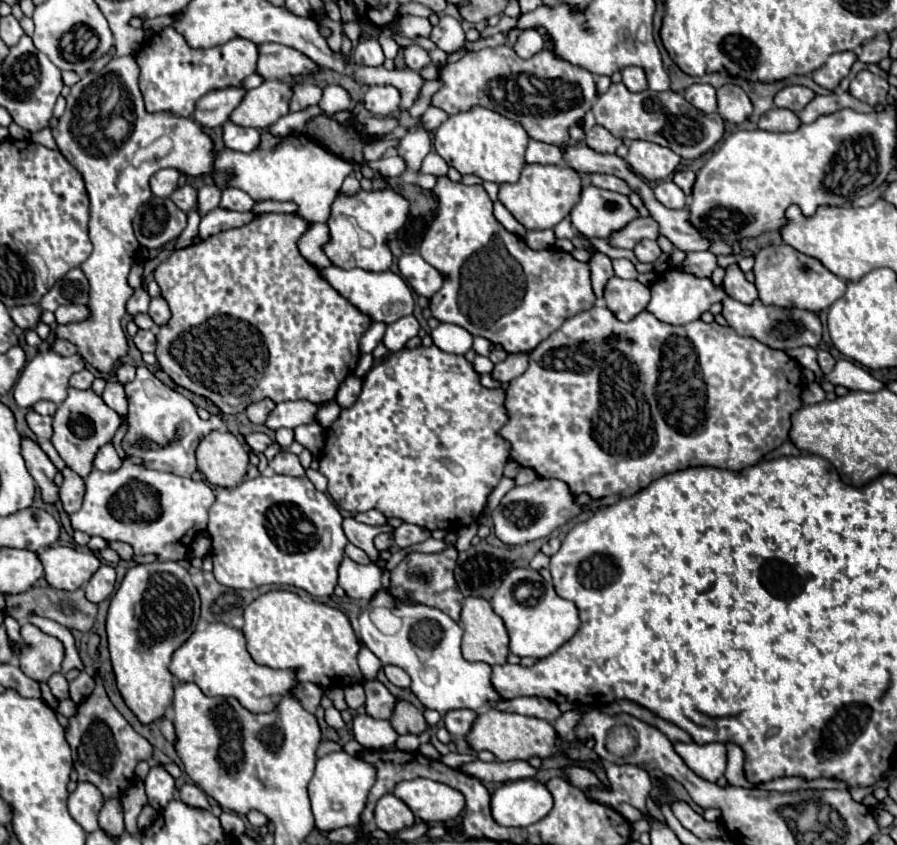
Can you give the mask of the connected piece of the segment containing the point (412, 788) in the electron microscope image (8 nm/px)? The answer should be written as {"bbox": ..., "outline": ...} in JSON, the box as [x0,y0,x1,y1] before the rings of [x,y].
{"bbox":[394,779,466,825],"outline":[[[412,779],[396,785],[394,795],[402,799],[416,817],[434,825],[460,817],[466,807],[464,795],[450,785],[432,779]]]}

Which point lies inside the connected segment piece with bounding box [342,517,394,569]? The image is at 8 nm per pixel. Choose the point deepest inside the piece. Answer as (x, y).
(362, 536)

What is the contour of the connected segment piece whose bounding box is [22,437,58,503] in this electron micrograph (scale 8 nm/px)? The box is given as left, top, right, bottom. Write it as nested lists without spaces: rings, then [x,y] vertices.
[[[22,437],[22,453],[24,453],[24,461],[26,461],[26,467],[32,475],[32,479],[36,481],[36,485],[42,491],[42,499],[48,503],[56,503],[58,487],[54,485],[54,477],[56,477],[58,469],[54,467],[54,463],[40,449],[40,445],[28,437]]]

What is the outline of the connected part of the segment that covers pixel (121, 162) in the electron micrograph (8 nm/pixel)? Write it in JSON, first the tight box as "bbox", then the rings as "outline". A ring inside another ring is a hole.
{"bbox":[52,55,216,373],"outline":[[[126,55],[126,57],[120,57],[120,59],[112,59],[102,71],[98,73],[86,73],[70,91],[70,95],[66,97],[66,111],[64,115],[60,117],[60,123],[56,129],[52,129],[52,135],[60,147],[60,153],[82,173],[84,177],[84,183],[86,183],[86,191],[88,191],[88,197],[90,197],[90,223],[88,223],[88,229],[90,229],[90,241],[94,245],[94,251],[92,255],[80,265],[80,269],[84,271],[84,275],[88,277],[90,281],[90,301],[88,301],[88,307],[90,307],[90,319],[88,321],[80,321],[80,323],[68,323],[68,325],[58,325],[55,330],[56,339],[66,339],[66,341],[72,341],[80,355],[92,365],[96,367],[100,373],[110,373],[116,363],[128,355],[130,347],[128,347],[128,339],[126,339],[126,333],[122,331],[122,317],[126,313],[126,303],[128,299],[132,297],[134,289],[128,285],[128,273],[130,273],[130,267],[134,263],[134,255],[138,251],[138,241],[134,237],[134,231],[132,231],[132,219],[134,215],[138,213],[138,207],[142,203],[146,203],[150,197],[152,197],[152,191],[150,191],[150,177],[158,171],[158,169],[164,169],[164,167],[174,167],[174,169],[186,169],[186,175],[192,175],[192,177],[214,177],[216,169],[216,147],[214,147],[214,141],[210,135],[206,135],[202,131],[202,127],[198,127],[198,123],[194,123],[194,119],[178,119],[170,113],[146,113],[144,109],[144,101],[142,101],[142,93],[138,89],[138,65],[136,65],[136,59],[132,55]],[[116,117],[128,117],[124,123],[124,135],[122,137],[110,137],[106,135],[106,129],[112,127],[112,119]],[[168,135],[172,141],[174,141],[174,151],[160,159],[160,161],[154,161],[154,163],[144,163],[140,169],[134,169],[132,165],[132,157],[136,153],[136,149],[140,147],[146,147],[150,143],[154,143],[158,137],[164,137]]]}

